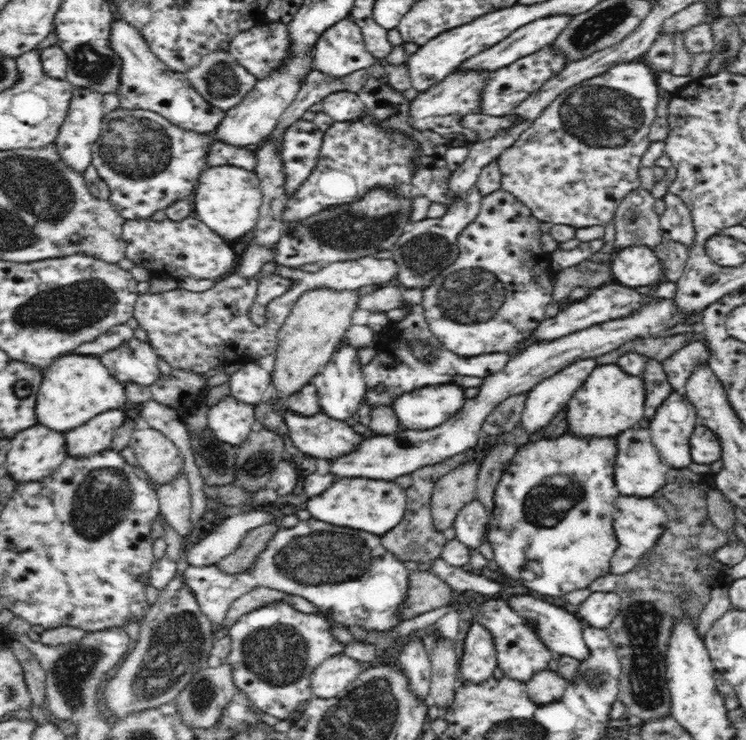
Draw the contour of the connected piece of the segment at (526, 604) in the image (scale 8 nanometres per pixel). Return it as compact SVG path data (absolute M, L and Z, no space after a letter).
M528 593L510 596L506 601L518 615L526 617L534 625L535 630L537 630L537 636L557 656L570 656L570 658L575 658L579 661L586 660L590 656L590 649L586 648L583 638L586 624L583 620L580 622L580 618L572 616L570 612L564 612L562 608L558 608L554 604L548 604L544 600L532 598L532 596L528 596Z

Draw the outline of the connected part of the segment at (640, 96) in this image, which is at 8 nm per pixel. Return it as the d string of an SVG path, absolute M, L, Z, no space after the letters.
M634 60L612 66L610 70L603 72L602 75L594 76L584 83L567 89L562 92L554 102L551 102L542 114L516 139L516 142L510 146L497 160L498 168L501 172L501 189L513 194L519 201L522 201L532 214L541 222L552 222L552 224L567 224L578 228L586 226L605 226L611 220L614 220L615 213L622 199L636 188L640 187L640 168L642 167L642 158L651 146L648 139L648 132L654 118L657 114L657 106L660 100L659 87L654 69L644 60Z

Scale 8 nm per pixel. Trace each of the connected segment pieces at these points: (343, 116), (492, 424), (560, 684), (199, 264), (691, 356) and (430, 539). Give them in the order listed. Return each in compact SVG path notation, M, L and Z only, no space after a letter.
M338 91L323 98L322 110L335 122L354 121L365 114L365 104L350 91Z
M522 392L503 400L484 419L482 430L488 435L511 433L512 429L520 422L520 416L522 410L524 410L527 394L528 392Z
M549 668L534 672L534 676L525 682L527 694L534 704L548 704L564 696L568 681L558 672Z
M186 217L181 221L163 219L125 219L121 236L126 241L125 257L135 266L146 268L150 276L162 278L197 278L216 282L234 270L234 258L220 242L217 234L211 231L200 219Z
M692 341L672 353L672 356L666 357L666 360L662 361L662 368L672 388L677 392L683 392L696 366L707 364L708 358L710 358L710 349L706 342Z
M468 451L452 455L443 461L438 461L436 464L420 467L418 470L411 472L412 484L406 490L407 506L403 520L389 532L381 536L382 546L402 562L413 561L415 563L426 563L434 561L440 557L442 548L446 546L446 538L440 530L435 528L431 512L431 497L433 488L438 479L460 466L466 460Z

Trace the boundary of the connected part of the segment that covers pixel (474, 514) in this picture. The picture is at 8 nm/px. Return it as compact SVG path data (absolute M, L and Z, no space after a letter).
M478 500L470 502L458 512L453 523L456 540L476 550L485 540L490 522L491 514L487 512L487 509Z

